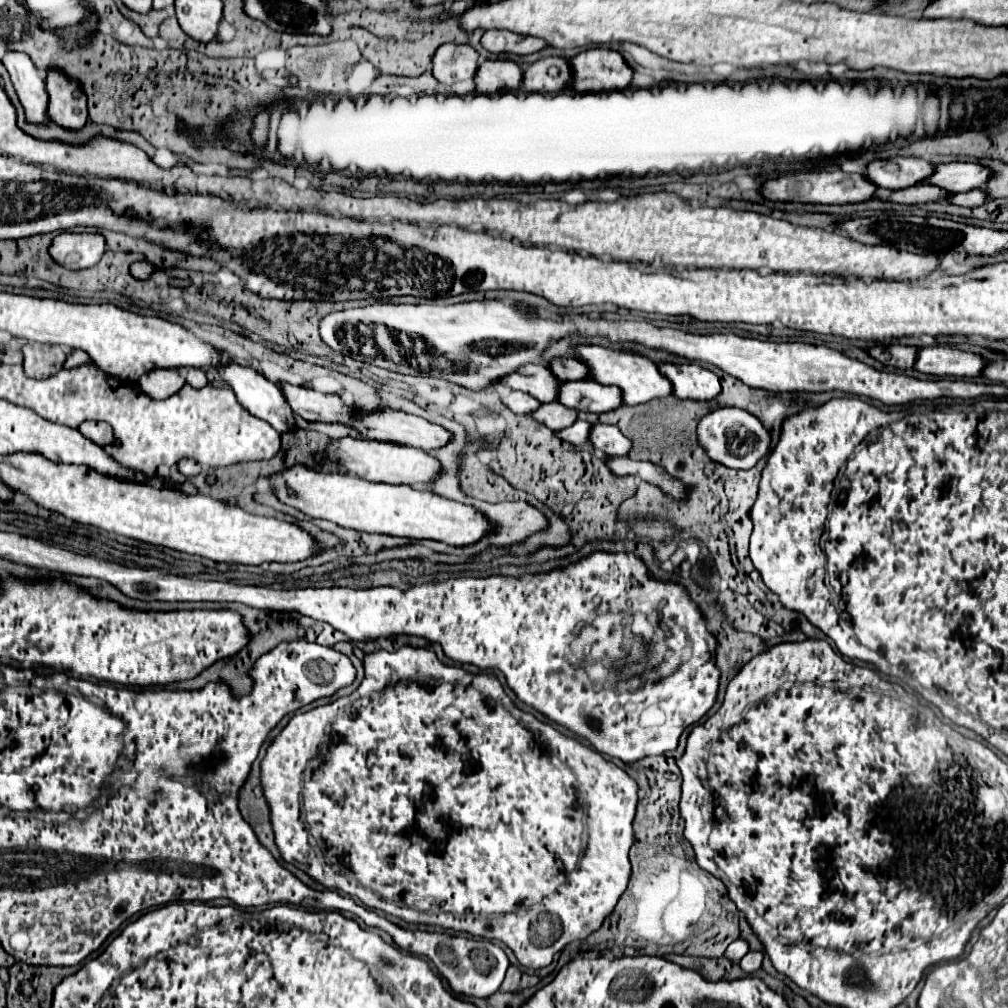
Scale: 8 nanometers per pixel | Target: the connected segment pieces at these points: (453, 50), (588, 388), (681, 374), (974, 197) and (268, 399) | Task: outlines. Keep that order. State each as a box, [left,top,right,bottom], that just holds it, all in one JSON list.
[[432,42,478,86],[558,380,622,412],[658,362,720,400],[944,190,986,206],[218,362,294,434]]

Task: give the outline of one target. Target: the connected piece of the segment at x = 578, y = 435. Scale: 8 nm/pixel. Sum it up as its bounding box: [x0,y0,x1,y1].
[556,420,590,444]

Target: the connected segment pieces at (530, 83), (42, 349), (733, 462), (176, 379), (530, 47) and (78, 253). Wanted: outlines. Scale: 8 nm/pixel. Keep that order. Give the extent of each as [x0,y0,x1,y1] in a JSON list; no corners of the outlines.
[[522,58,572,92],[24,344,66,378],[698,406,770,470],[138,368,186,400],[482,30,546,56],[50,232,106,270]]

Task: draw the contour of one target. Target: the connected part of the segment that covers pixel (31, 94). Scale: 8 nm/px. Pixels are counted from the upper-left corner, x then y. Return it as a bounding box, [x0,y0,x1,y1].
[4,52,48,124]

